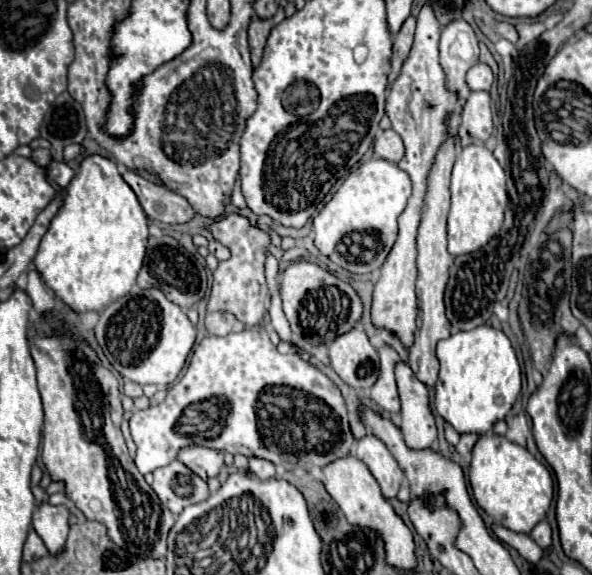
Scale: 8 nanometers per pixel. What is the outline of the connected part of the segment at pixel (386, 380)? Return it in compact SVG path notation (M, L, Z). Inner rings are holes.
M383 345L377 349L381 357L381 375L371 387L371 399L387 413L397 415L401 405L399 405L399 393L395 385L395 365L399 363L399 355L393 347Z

